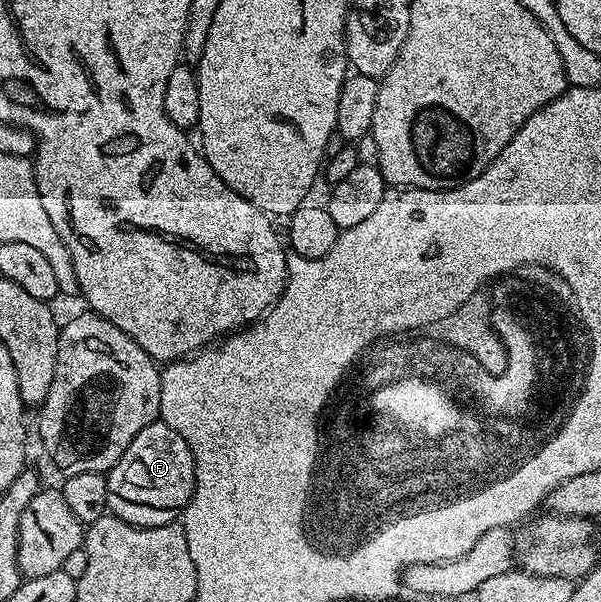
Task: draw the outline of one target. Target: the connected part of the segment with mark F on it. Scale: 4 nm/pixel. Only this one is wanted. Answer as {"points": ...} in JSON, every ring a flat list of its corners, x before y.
{"points":[[161,419,154,421,132,443,128,443,128,451,120,455,118,462,105,474,108,487,107,510,113,516,119,517,124,523,138,525,142,529,173,525,182,516,183,509,189,505,194,494,194,460,192,451,184,439,172,427,168,427]]}

